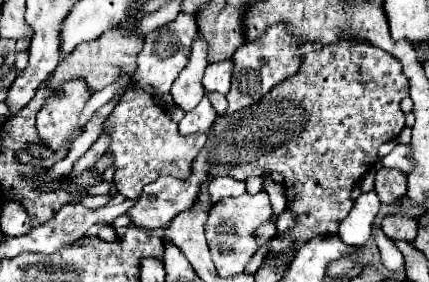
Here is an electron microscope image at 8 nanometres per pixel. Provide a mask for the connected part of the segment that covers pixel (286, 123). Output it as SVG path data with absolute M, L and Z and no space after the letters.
M341 39L337 45L345 47L345 53L329 53L329 49L331 49L333 45L323 47L319 53L307 53L307 55L301 57L301 67L299 67L299 71L297 71L293 77L285 79L283 83L275 85L275 87L273 87L267 95L263 95L255 105L245 107L245 109L241 109L241 111L237 111L237 113L233 113L233 115L217 117L215 123L211 125L209 133L207 133L207 143L205 143L205 147L203 147L203 149L199 151L199 155L193 159L191 175L189 175L187 179L159 177L157 181L145 185L141 197L139 197L137 203L129 209L129 215L131 215L133 223L135 223L137 227L141 227L141 229L147 229L147 231L155 231L155 229L167 227L181 211L187 211L187 209L193 205L191 201L195 201L195 197L197 197L197 193L199 193L199 187L201 187L201 183L203 183L207 177L227 175L227 177L233 177L233 179L237 179L237 181L247 181L247 179L253 177L253 175L263 177L263 175L267 175L267 173L277 171L277 173L283 175L283 187L285 187L285 197L287 197L287 209L289 209L293 215L297 215L297 221L295 221L295 225L293 225L289 231L285 231L285 233L279 235L279 239L289 239L287 245L273 245L273 247L267 251L267 259L277 259L281 253L293 253L293 255L295 255L295 253L299 251L299 247L303 247L303 245L305 245L307 241L311 241L313 237L337 235L337 225L349 215L349 211L351 211L351 207L353 207L353 199L351 199L353 187L363 179L363 175L371 169L371 165L375 165L377 147L381 147L383 143L387 143L387 141L399 137L401 129L405 127L405 113L401 111L399 103L401 103L401 99L409 97L409 81L407 81L407 77L405 77L403 71L401 71L401 63L399 63L391 53L385 53L385 51L379 49L379 47L373 47L373 45L365 43L365 41L355 41L355 39Z

